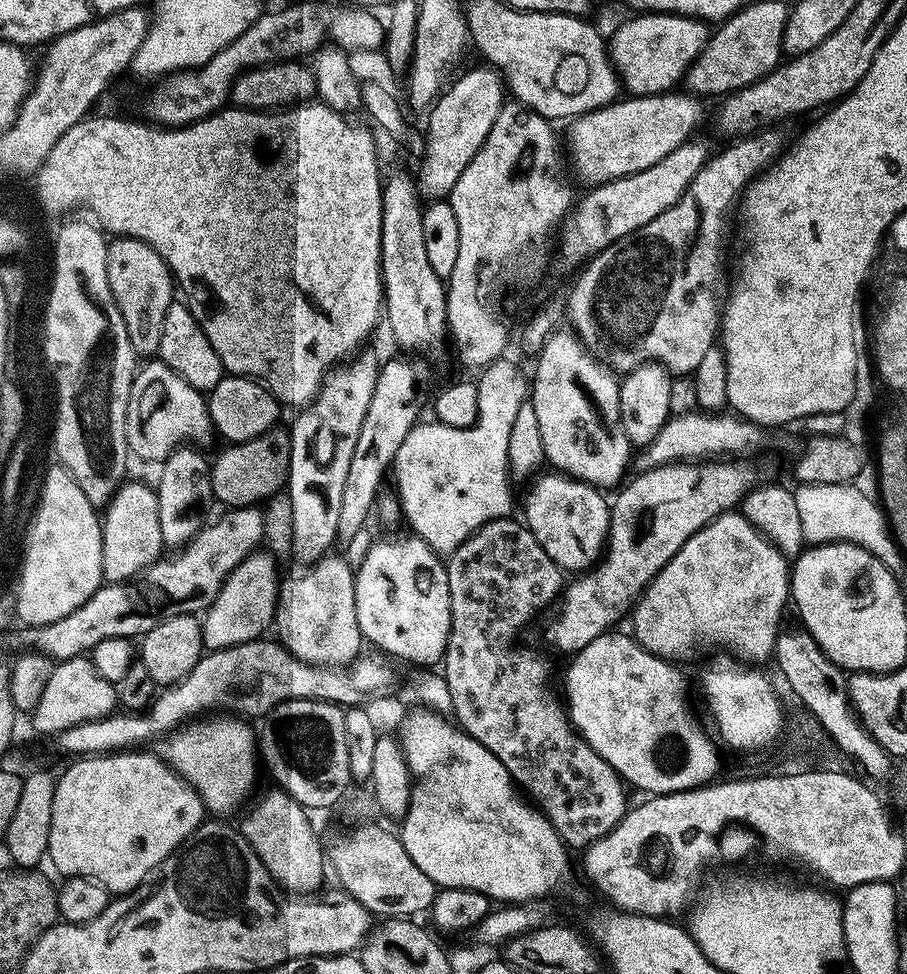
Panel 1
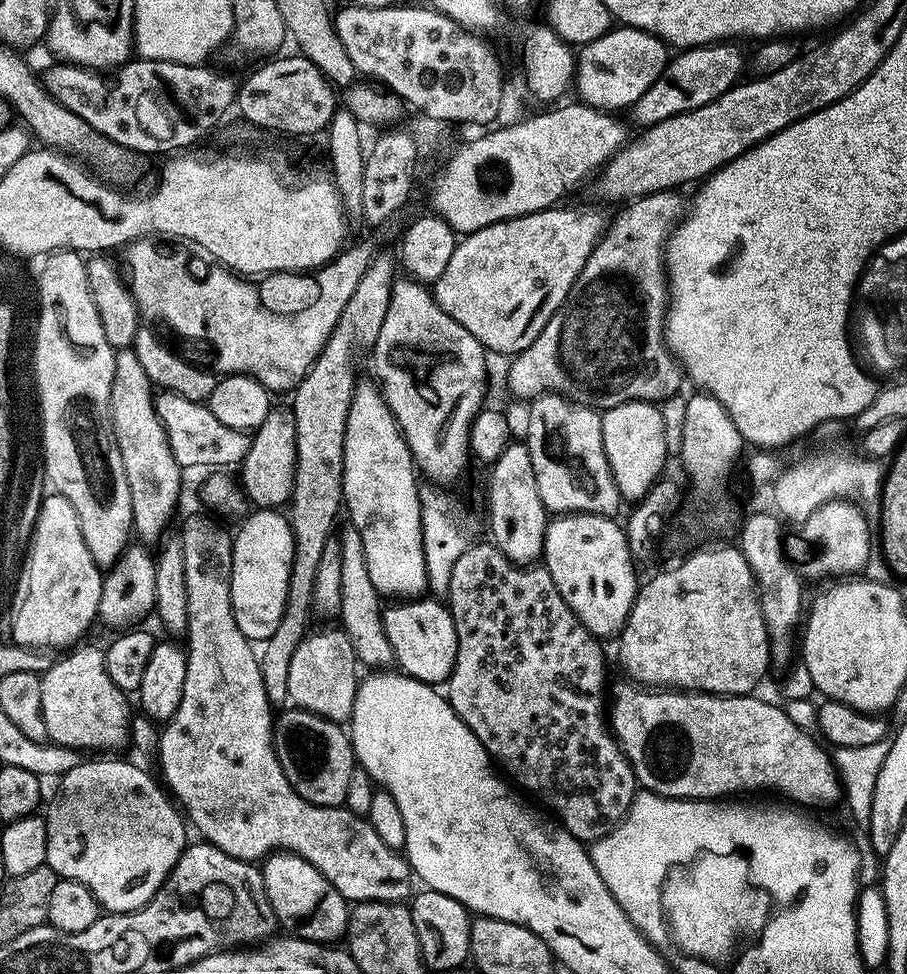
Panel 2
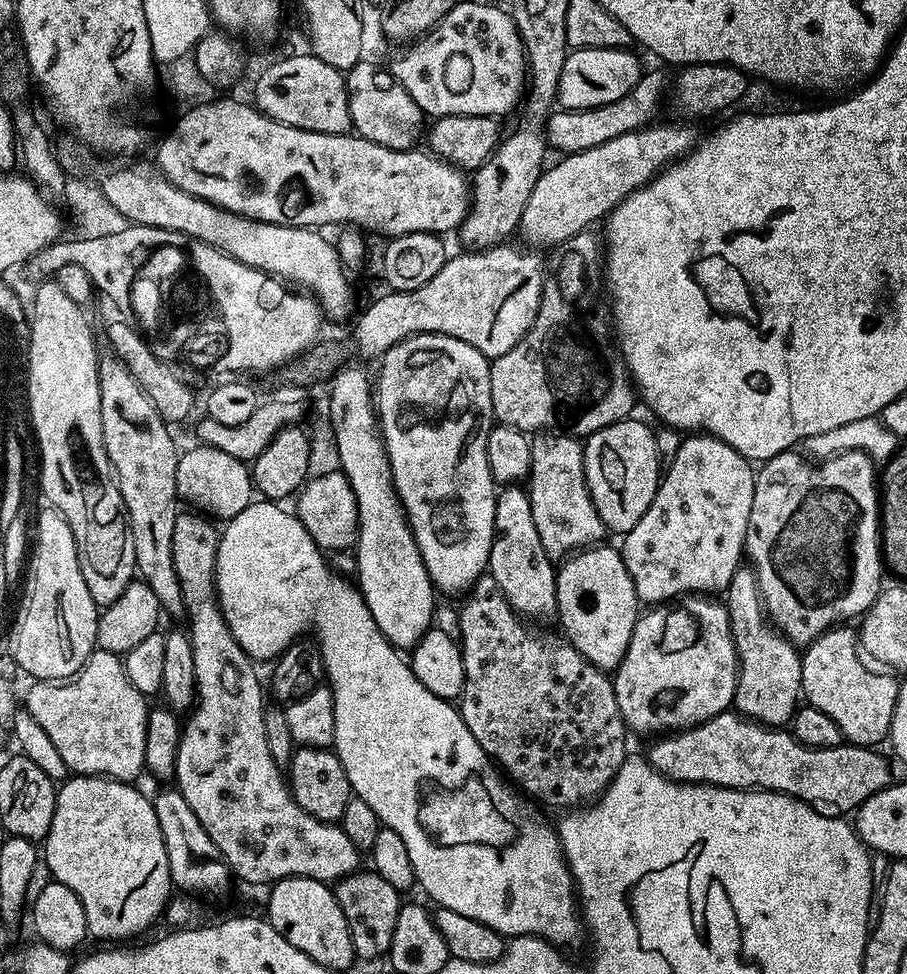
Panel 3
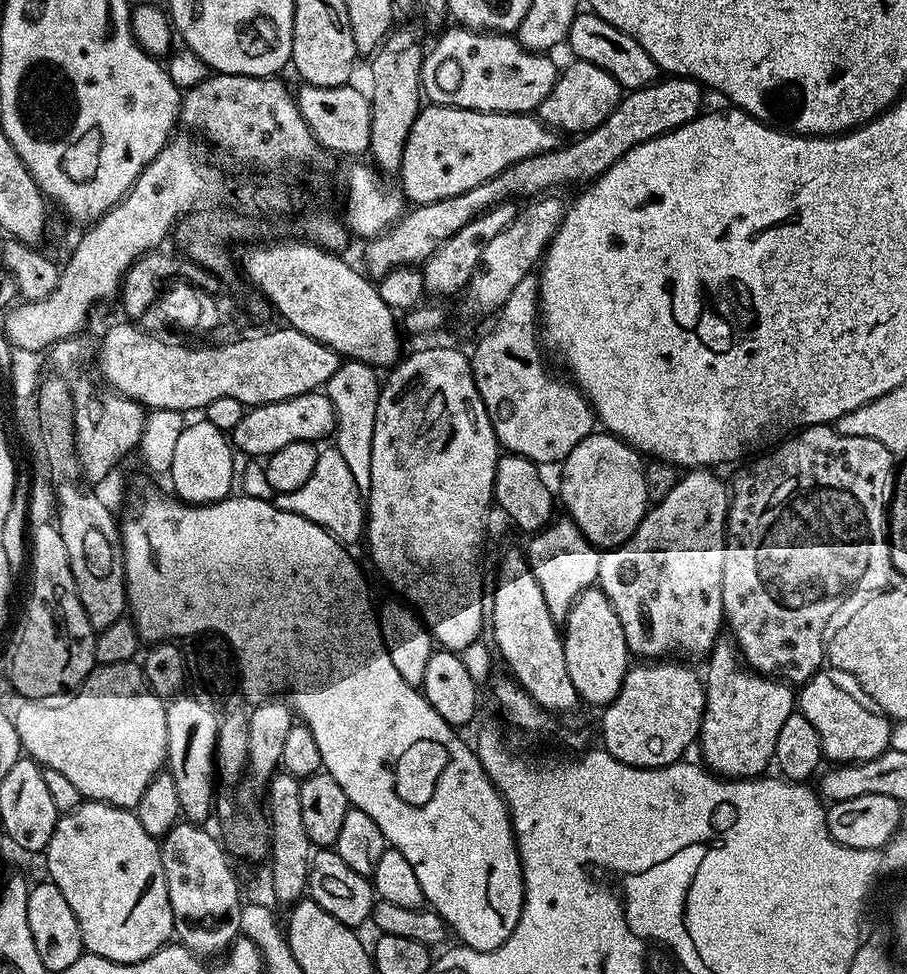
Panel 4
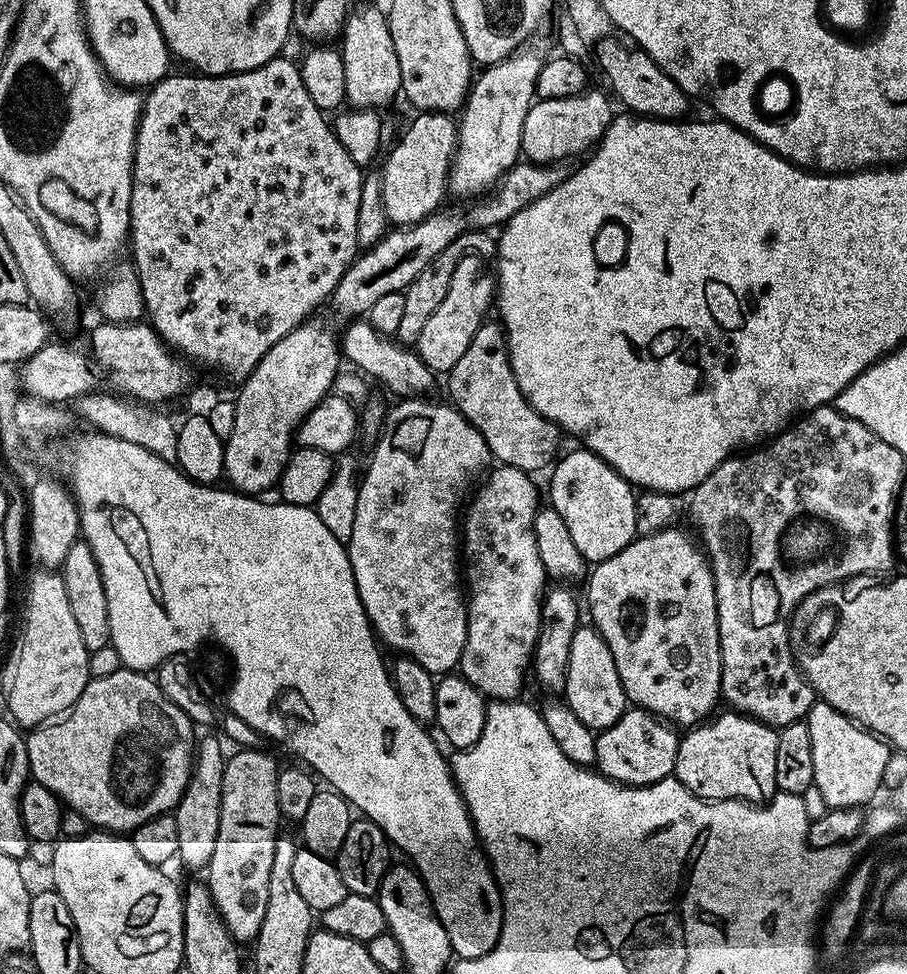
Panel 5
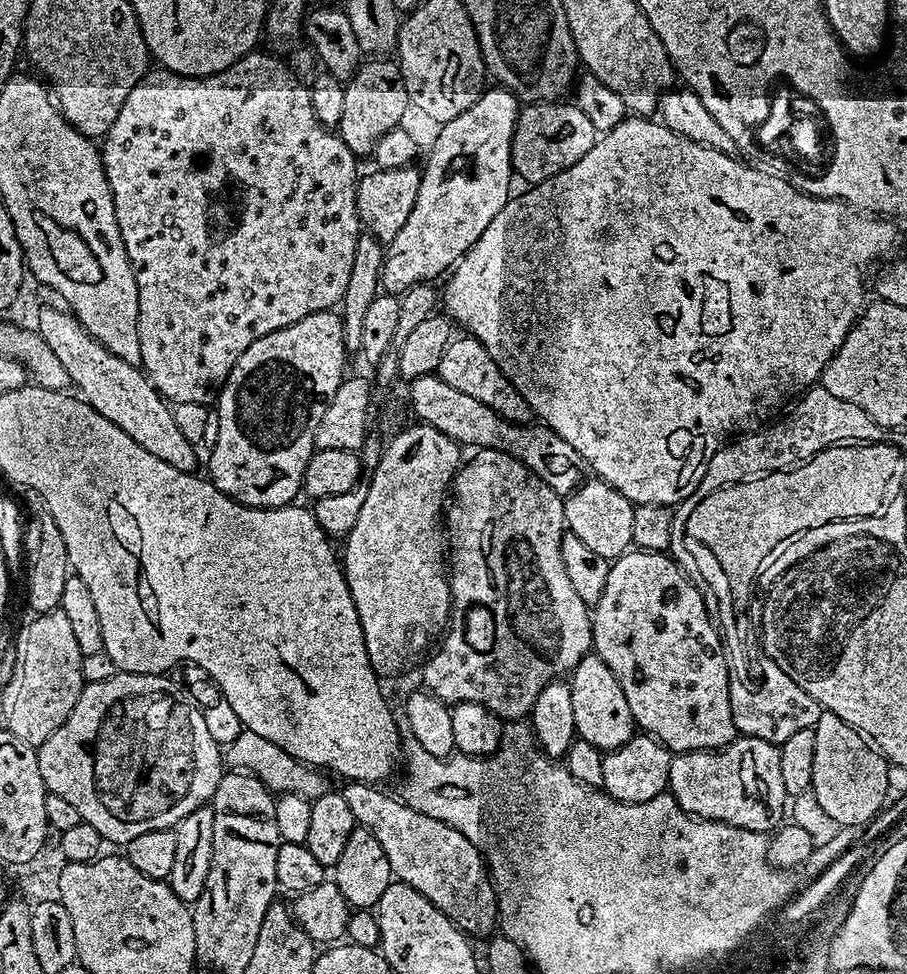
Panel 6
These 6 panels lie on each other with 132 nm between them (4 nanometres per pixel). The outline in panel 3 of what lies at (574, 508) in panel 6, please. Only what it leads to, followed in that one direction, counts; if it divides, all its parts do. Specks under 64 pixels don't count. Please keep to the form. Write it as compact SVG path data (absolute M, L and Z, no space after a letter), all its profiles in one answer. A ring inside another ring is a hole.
M625 418L593 432L584 444L584 473L594 510L609 533L623 534L638 526L638 518L650 510L654 494L660 488L662 461L656 445L656 433L640 420Z

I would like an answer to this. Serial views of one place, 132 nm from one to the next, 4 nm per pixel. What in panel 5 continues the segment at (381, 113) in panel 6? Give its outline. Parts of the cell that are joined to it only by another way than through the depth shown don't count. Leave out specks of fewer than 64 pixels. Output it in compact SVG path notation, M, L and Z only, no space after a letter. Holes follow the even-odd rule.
M362 6L358 9L355 7L352 11L349 11L347 19L344 21L343 40L344 48L341 47L339 53L344 63L344 73L346 74L346 94L344 99L353 109L381 110L380 108L386 107L395 96L399 97L401 95L402 70L398 70L398 53L394 50L394 38L390 38L388 17L382 8Z

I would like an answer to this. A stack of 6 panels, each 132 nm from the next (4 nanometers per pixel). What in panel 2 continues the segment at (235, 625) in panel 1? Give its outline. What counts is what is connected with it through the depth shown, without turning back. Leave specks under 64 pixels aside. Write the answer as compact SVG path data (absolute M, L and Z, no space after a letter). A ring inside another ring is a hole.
M256 510L243 517L240 529L235 529L232 541L232 605L234 622L247 640L263 642L278 630L286 606L286 594L290 586L290 570L294 562L294 534L287 515L279 516L276 510Z

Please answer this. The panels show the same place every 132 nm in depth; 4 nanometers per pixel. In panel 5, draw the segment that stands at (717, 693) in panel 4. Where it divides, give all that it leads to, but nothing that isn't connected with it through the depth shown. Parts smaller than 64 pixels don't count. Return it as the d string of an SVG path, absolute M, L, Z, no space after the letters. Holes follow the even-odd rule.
M722 712L680 736L674 773L676 780L703 800L745 800L748 804L767 804L778 791L774 770L774 758L778 754L777 729L752 720L749 716L741 716L739 712Z

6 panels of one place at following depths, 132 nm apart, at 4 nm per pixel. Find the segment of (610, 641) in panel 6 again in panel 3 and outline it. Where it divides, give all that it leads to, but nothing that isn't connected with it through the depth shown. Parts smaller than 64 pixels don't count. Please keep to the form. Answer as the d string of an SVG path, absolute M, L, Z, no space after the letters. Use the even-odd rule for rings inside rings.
M688 434L681 439L678 454L667 465L650 510L638 518L638 526L622 536L626 570L634 578L634 590L641 602L655 606L689 594L720 594L727 589L745 559L744 543L750 506L754 506L756 474L753 461L716 436Z

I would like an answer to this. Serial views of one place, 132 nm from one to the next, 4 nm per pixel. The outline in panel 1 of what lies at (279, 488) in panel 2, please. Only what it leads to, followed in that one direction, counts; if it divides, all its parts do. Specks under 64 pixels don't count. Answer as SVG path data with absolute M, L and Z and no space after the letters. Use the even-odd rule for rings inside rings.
M287 431L263 432L253 440L229 443L211 461L213 497L228 504L229 509L259 505L259 500L268 500L276 491L285 487L290 462L290 436Z

